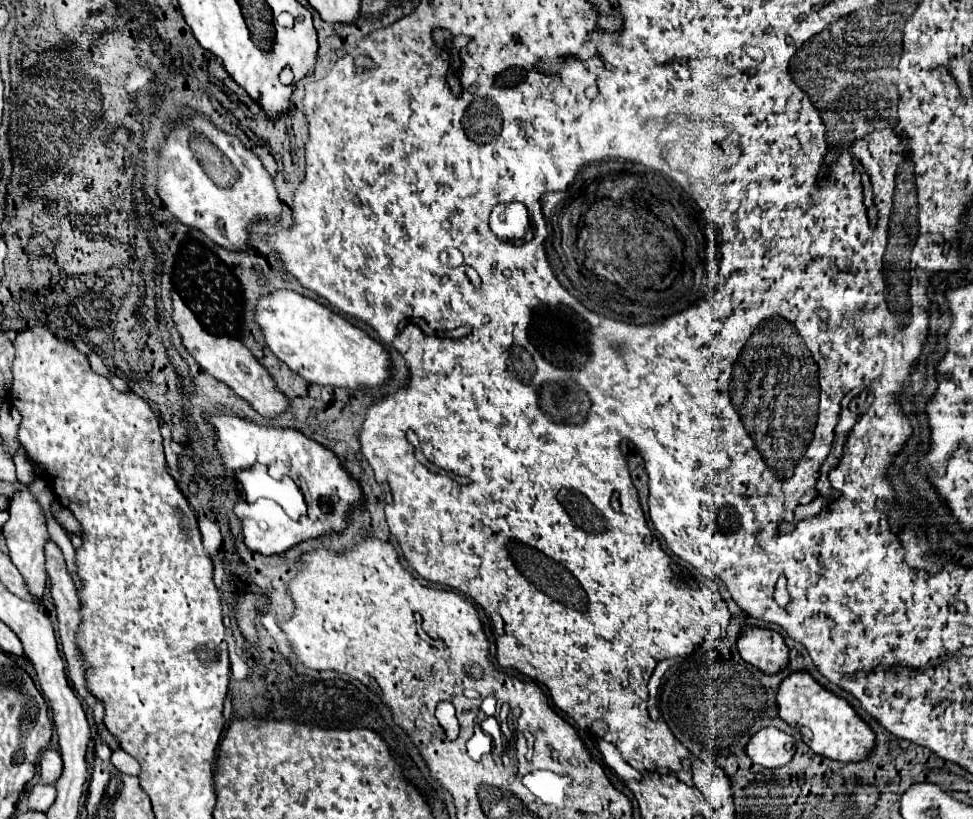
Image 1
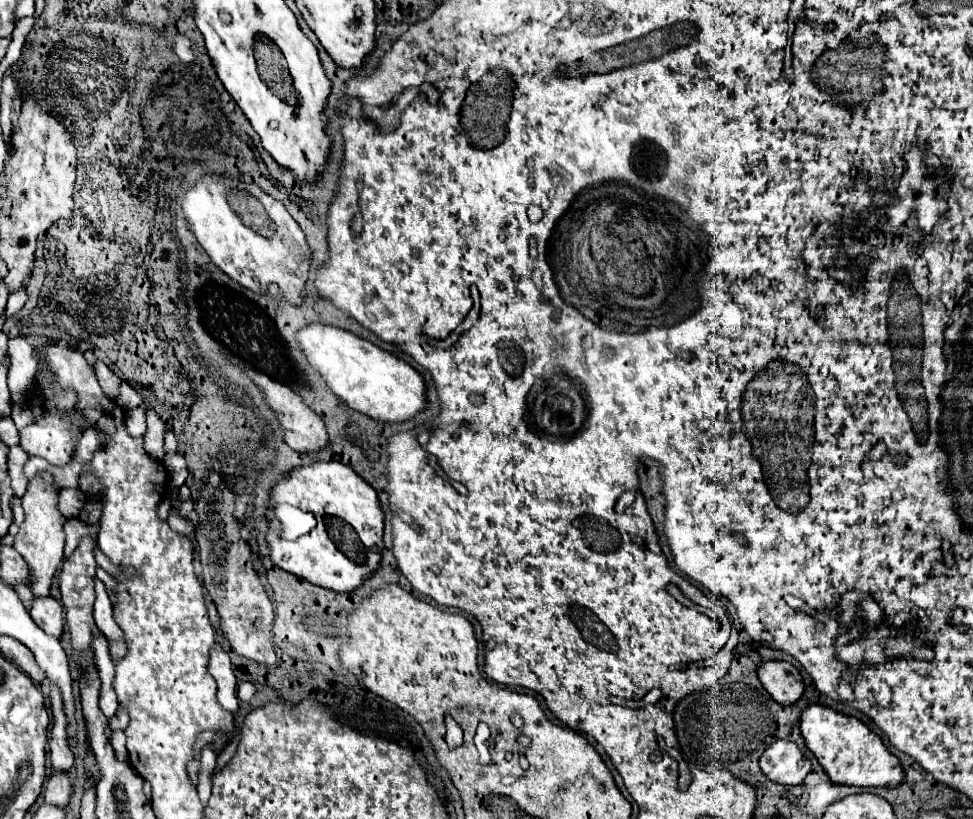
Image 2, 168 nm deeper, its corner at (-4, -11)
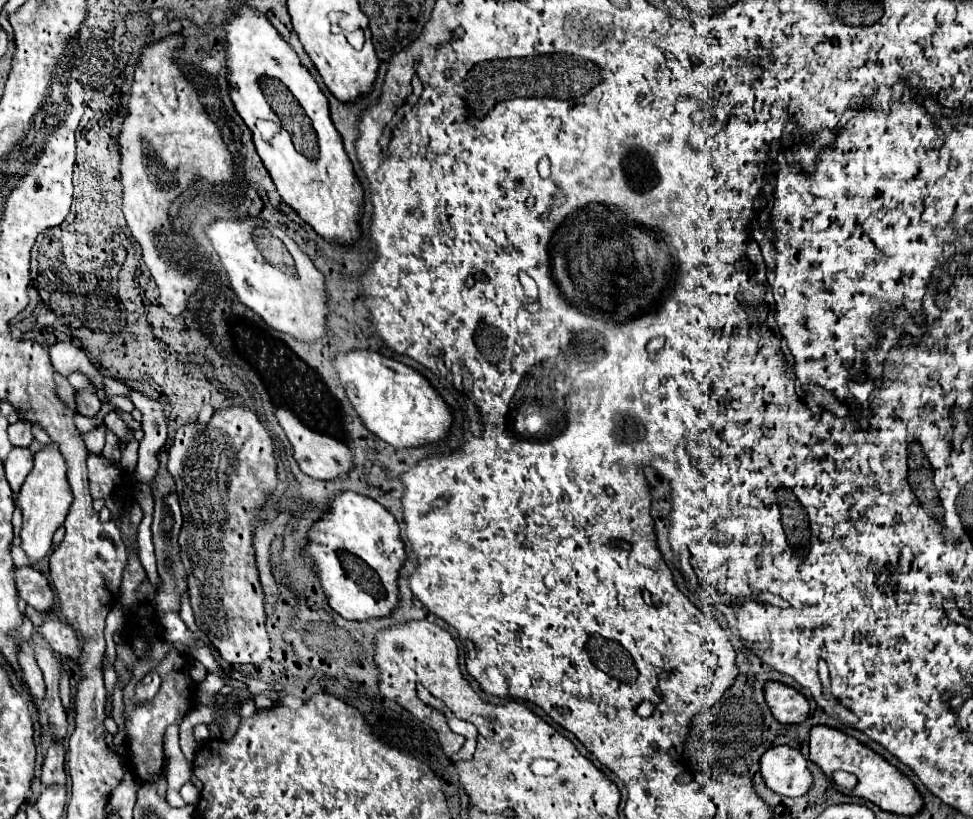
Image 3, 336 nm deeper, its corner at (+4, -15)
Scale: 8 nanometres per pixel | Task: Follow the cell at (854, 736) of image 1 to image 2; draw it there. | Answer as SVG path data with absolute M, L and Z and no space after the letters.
M808 705L804 717L800 717L802 735L806 747L816 755L822 769L828 773L832 783L854 785L854 787L888 787L894 789L904 781L900 759L892 755L882 739L872 733L856 717L842 715L824 705Z

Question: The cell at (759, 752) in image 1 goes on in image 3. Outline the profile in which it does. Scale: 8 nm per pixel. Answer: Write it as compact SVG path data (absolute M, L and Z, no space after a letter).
M770 747L760 759L766 787L784 797L802 797L812 787L806 759L794 747Z

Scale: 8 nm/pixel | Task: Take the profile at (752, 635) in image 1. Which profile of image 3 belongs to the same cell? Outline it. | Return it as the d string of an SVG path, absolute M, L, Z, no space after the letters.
M768 681L764 685L766 703L780 723L802 723L808 717L808 701L806 697L778 681Z

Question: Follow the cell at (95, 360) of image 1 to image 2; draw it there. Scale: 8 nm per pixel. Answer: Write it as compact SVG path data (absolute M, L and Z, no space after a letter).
M122 381L120 385L120 395L116 399L116 403L122 407L122 409L132 409L132 407L140 407L142 403L142 395L138 391L134 391L126 381Z

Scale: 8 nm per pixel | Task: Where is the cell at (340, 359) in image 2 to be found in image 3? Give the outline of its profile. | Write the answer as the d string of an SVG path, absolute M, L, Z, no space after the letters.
M362 349L334 355L332 365L354 411L360 415L366 429L382 441L402 449L440 441L448 433L452 423L448 405L428 383L428 379L414 369L380 353Z

